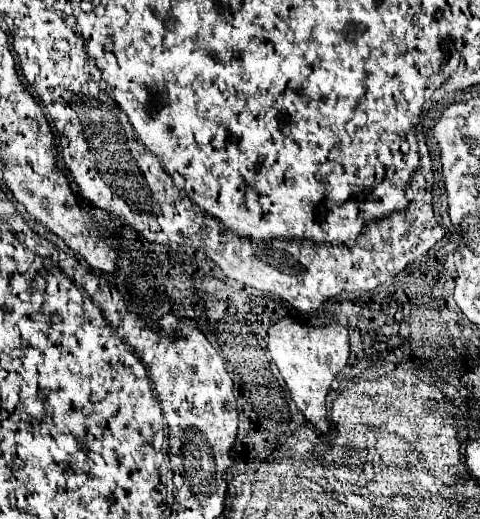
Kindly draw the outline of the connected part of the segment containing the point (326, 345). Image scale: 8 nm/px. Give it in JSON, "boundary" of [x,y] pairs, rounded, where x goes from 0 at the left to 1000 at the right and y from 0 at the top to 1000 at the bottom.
{"boundary":[[[600,611],[579,615],[558,634],[558,676],[567,680],[567,692],[596,734],[604,765],[621,780],[629,800],[667,834],[683,834],[688,815],[679,807],[679,761],[688,753],[688,738],[721,707],[729,684],[721,630],[704,622],[679,630],[650,630],[650,626],[629,626],[621,618],[604,618]]]}

